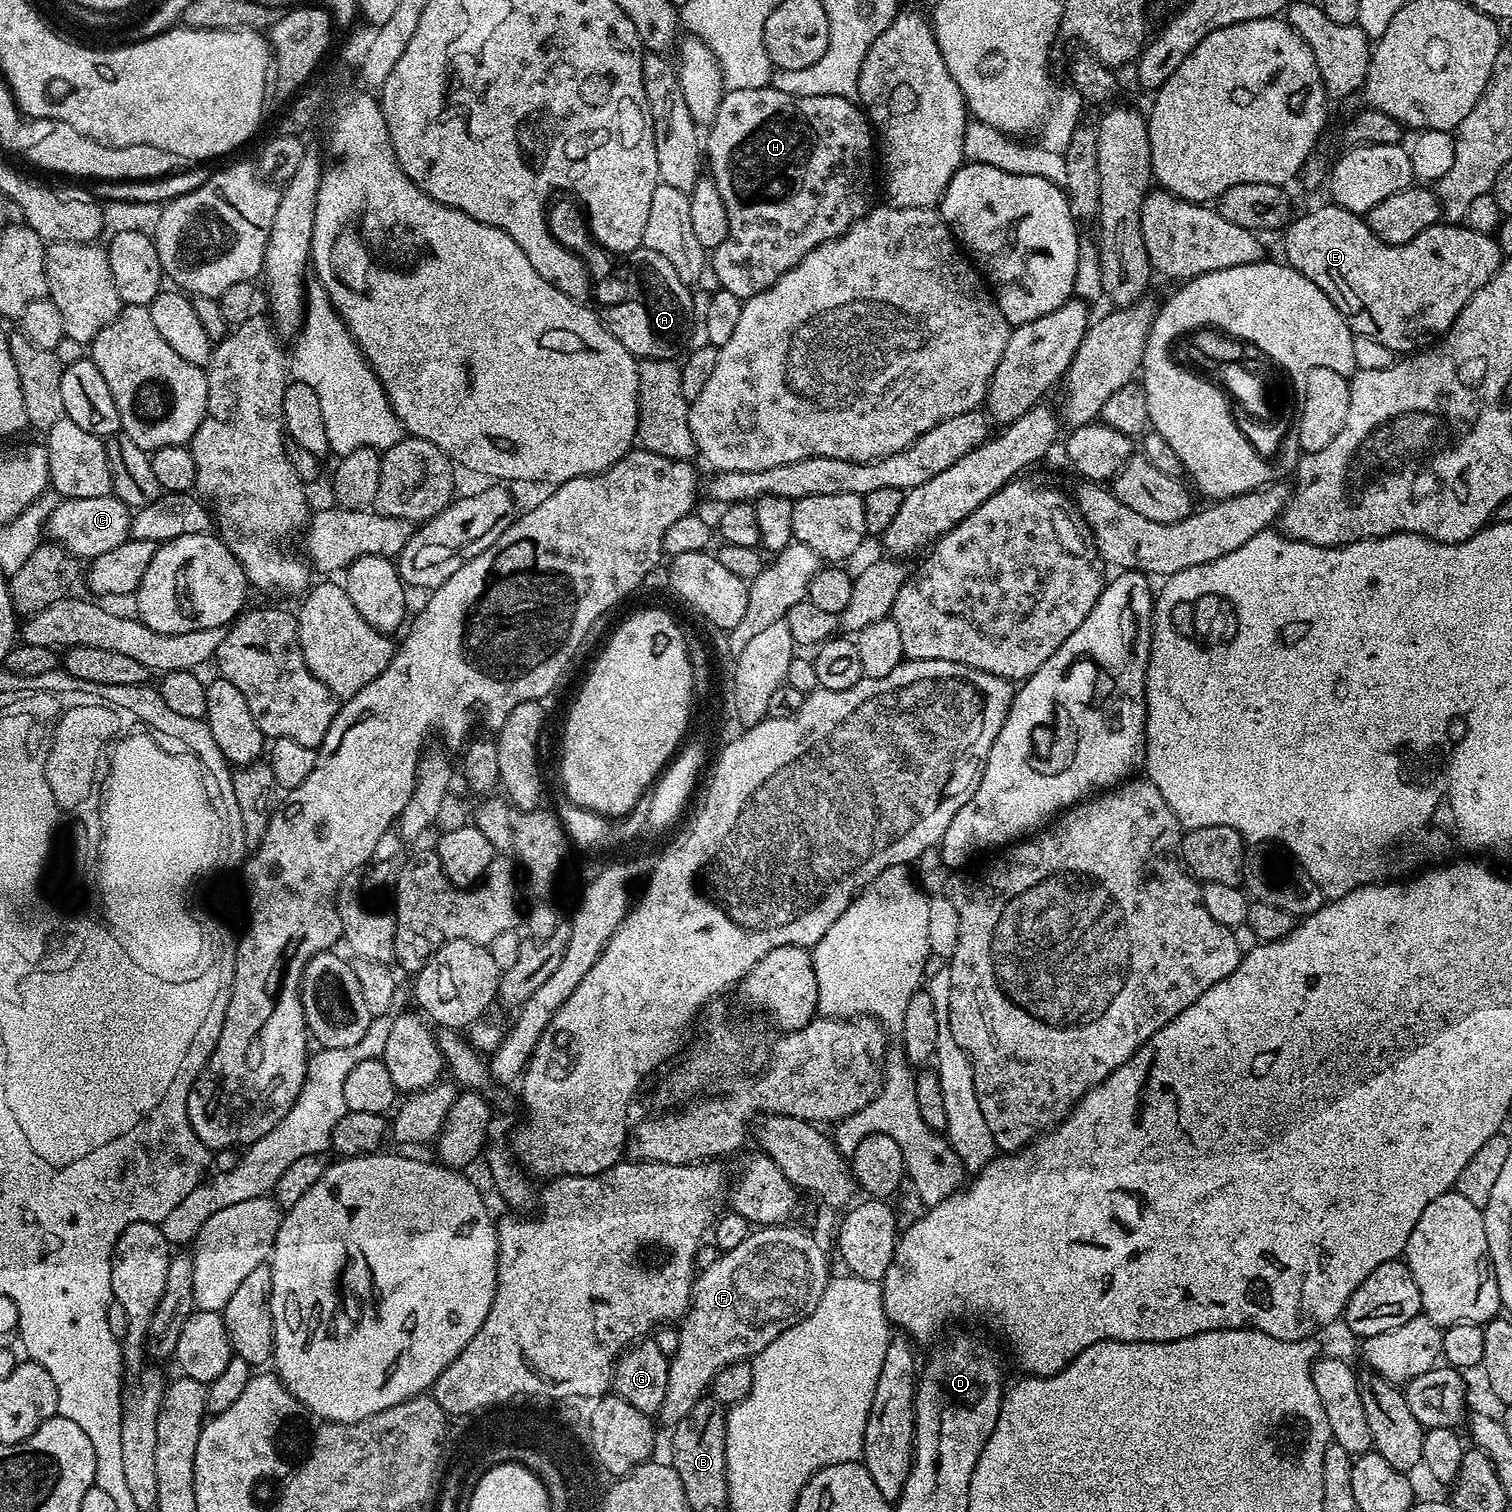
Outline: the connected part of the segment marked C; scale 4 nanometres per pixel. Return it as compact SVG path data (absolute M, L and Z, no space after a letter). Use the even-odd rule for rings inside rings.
M113 494L102 498L61 499L54 514L50 514L46 536L77 558L91 558L114 550L114 546L122 546L122 542L129 540L131 530L132 512Z

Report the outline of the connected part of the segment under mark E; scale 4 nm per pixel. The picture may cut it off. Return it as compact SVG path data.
M1331 202L1325 204L1325 208L1316 208L1305 216L1297 215L1283 229L1283 259L1323 290L1326 298L1338 306L1356 336L1374 338L1374 342L1386 346L1393 354L1421 351L1443 337L1460 311L1500 269L1502 253L1495 239L1478 234L1467 226L1437 222L1422 230L1422 234L1410 242L1387 244L1376 237L1374 230L1370 230L1367 219L1361 213L1339 208Z

